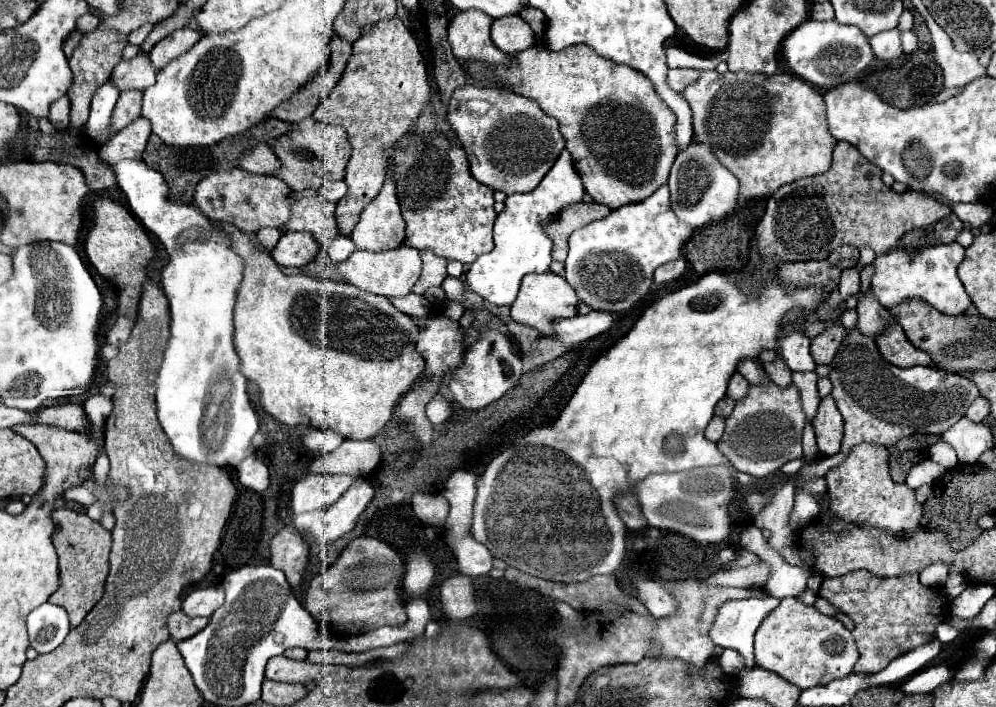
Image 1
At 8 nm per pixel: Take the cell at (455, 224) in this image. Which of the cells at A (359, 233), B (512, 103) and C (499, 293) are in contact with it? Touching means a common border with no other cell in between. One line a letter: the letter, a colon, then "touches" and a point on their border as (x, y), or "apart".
A: touches (399, 206)
B: touches (468, 165)
C: touches (492, 238)

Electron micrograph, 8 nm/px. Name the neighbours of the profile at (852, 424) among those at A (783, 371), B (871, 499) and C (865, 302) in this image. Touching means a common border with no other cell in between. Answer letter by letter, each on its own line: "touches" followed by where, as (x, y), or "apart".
A: apart
B: touches (850, 450)
C: touches (864, 334)

